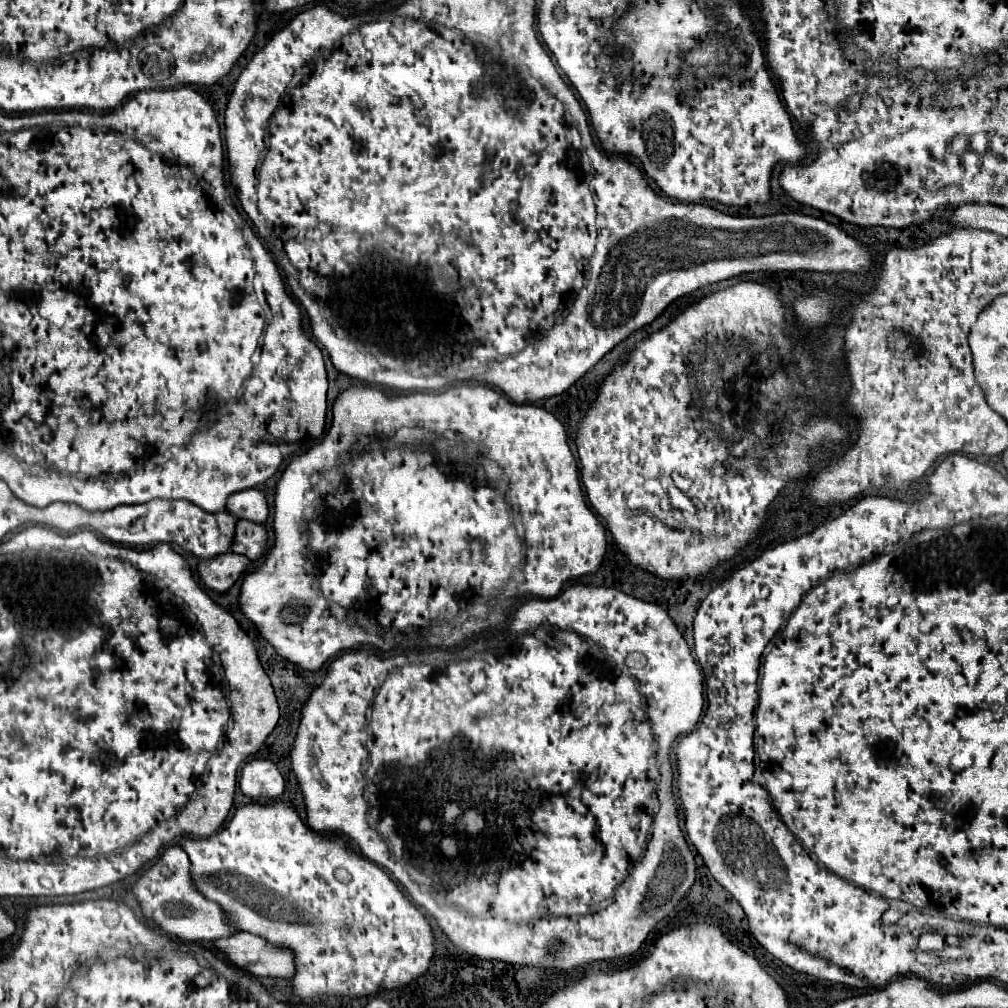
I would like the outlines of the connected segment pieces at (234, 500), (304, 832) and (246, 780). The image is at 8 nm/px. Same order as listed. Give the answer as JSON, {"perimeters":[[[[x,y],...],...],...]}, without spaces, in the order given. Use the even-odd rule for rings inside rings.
{"perimeters":[[[[250,488],[236,492],[226,502],[226,512],[230,512],[236,518],[244,518],[256,524],[264,524],[268,518],[268,504],[260,490]]],[[[272,800],[272,802],[250,802],[242,808],[236,810],[234,818],[226,824],[226,828],[222,828],[220,832],[212,834],[210,838],[182,838],[180,840],[182,850],[188,854],[190,858],[190,876],[192,882],[196,886],[196,890],[216,902],[228,924],[232,924],[238,930],[262,936],[266,942],[278,946],[278,948],[290,948],[294,954],[294,964],[296,964],[296,972],[292,976],[292,990],[300,1000],[308,1000],[308,998],[320,998],[326,1000],[330,996],[346,996],[346,998],[360,998],[360,996],[368,996],[374,994],[380,988],[386,990],[394,990],[394,988],[402,988],[408,986],[410,982],[414,982],[416,978],[422,976],[422,972],[426,974],[434,956],[434,934],[432,934],[432,926],[428,924],[426,916],[410,902],[406,900],[406,896],[400,892],[398,884],[388,878],[388,874],[384,870],[380,870],[374,862],[362,858],[348,840],[344,840],[338,834],[320,834],[316,830],[312,830],[294,810],[294,804],[288,800]]],[[[254,758],[242,768],[240,788],[254,800],[278,798],[284,792],[284,778],[274,762]]]]}

